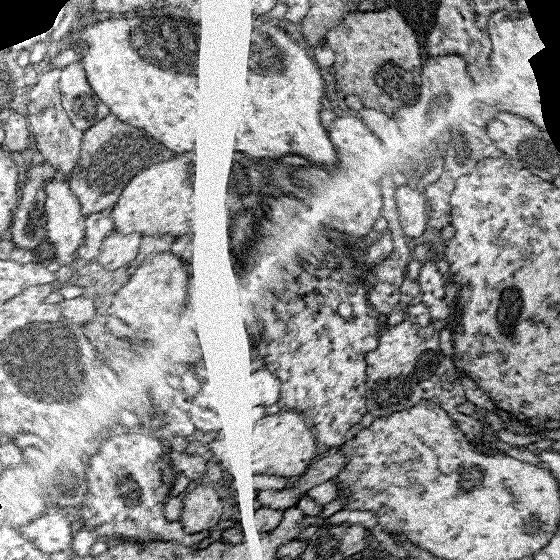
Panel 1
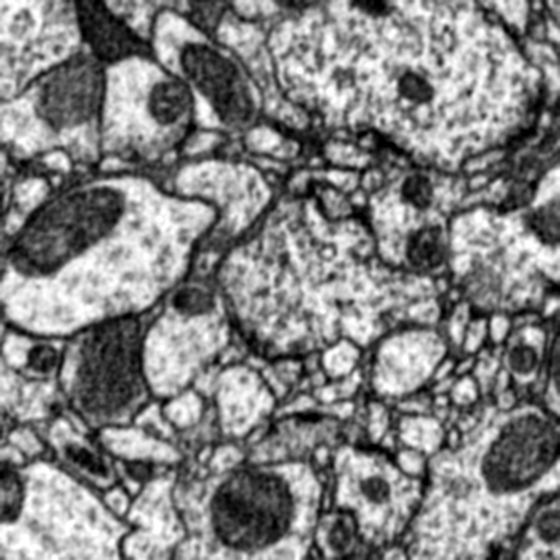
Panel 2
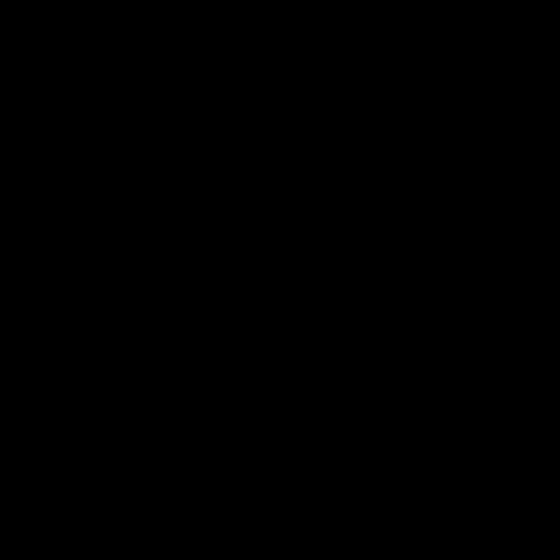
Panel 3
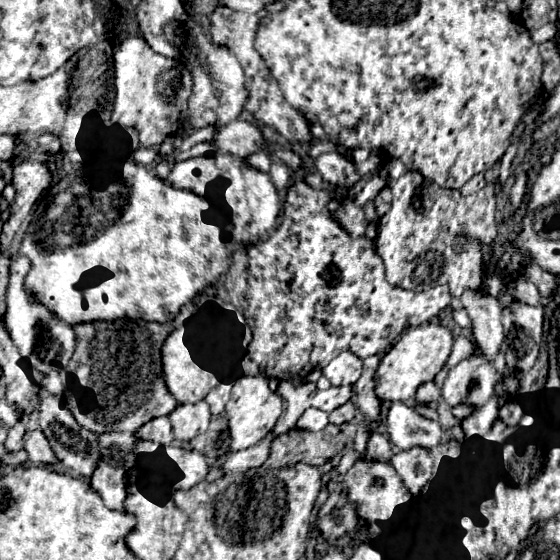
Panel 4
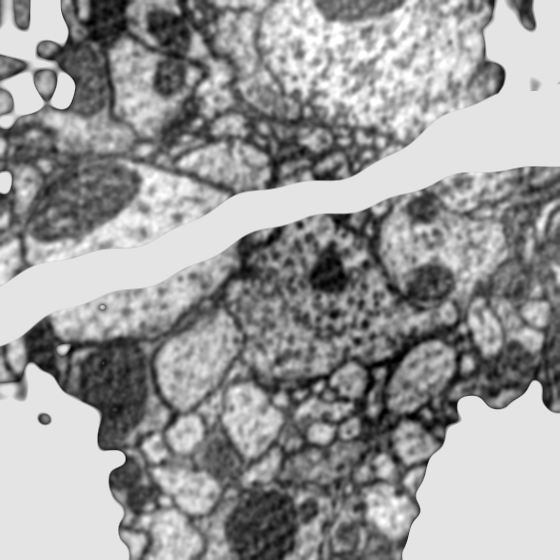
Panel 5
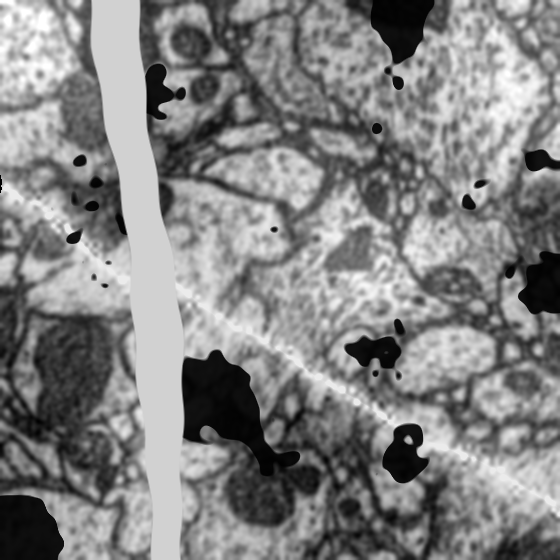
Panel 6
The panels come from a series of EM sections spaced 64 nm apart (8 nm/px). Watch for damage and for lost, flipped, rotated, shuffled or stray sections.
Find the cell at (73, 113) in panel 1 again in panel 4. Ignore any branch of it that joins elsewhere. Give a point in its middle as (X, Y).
(43, 341)

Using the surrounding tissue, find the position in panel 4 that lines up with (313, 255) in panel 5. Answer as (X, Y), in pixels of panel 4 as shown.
(315, 258)

